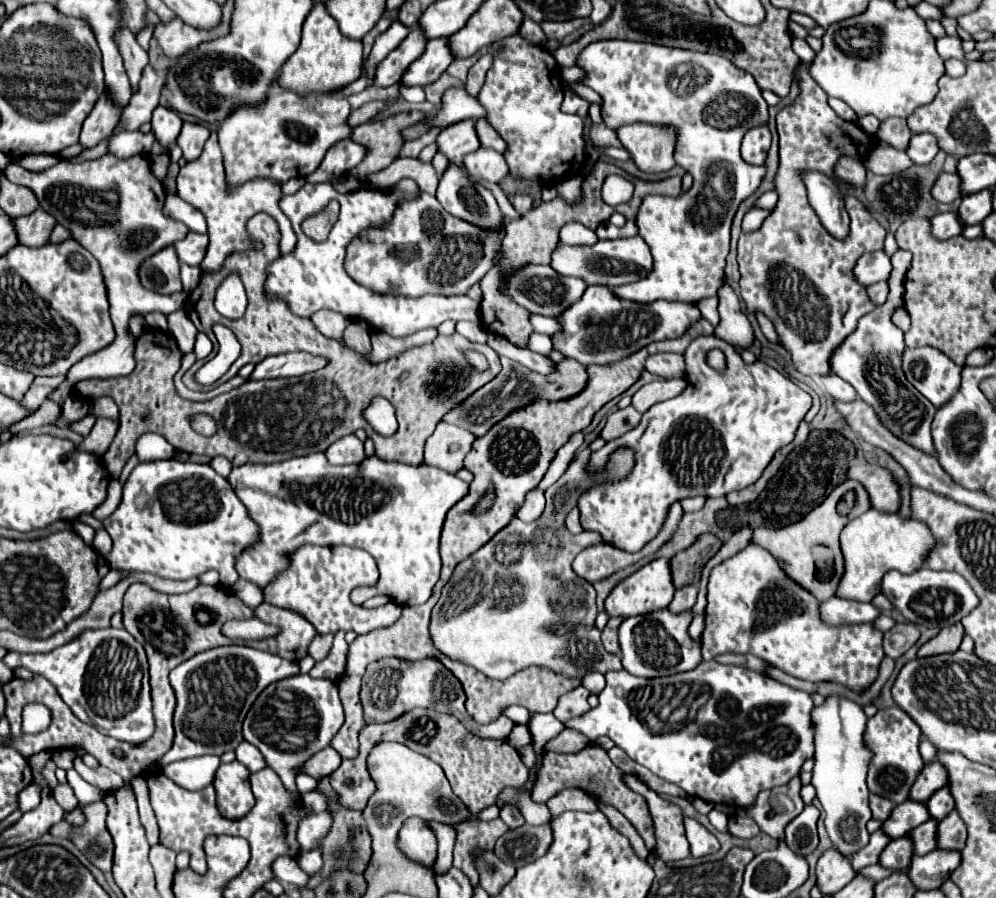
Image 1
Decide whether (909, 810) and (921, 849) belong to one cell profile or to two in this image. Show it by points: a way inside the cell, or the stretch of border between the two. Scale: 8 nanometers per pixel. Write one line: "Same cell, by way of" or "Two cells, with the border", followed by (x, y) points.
Two cells, with the border (909, 834), (910, 831), (913, 831), (916, 827), (918, 827), (918, 825), (922, 825), (922, 823), (929, 821), (931, 818)

